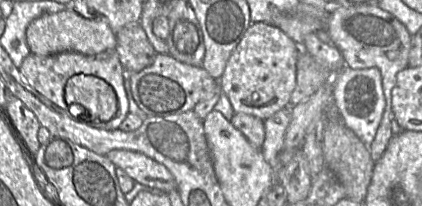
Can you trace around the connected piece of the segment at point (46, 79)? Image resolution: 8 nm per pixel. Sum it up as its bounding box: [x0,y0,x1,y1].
[19,49,130,130]

